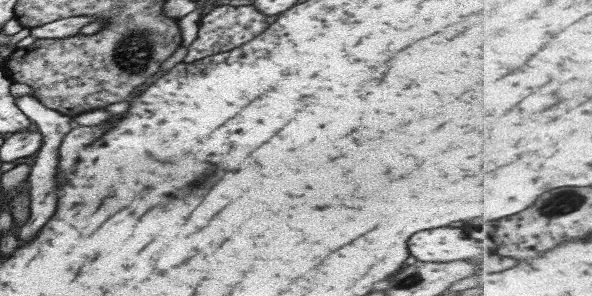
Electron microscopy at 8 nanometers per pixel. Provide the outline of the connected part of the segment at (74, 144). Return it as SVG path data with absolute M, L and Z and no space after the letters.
M75 126L71 131L65 134L61 145L59 145L59 170L57 170L57 184L61 182L61 178L65 180L65 176L69 174L73 162L79 158L79 152L83 146L87 146L91 140L95 140L97 136L101 136L109 126Z

